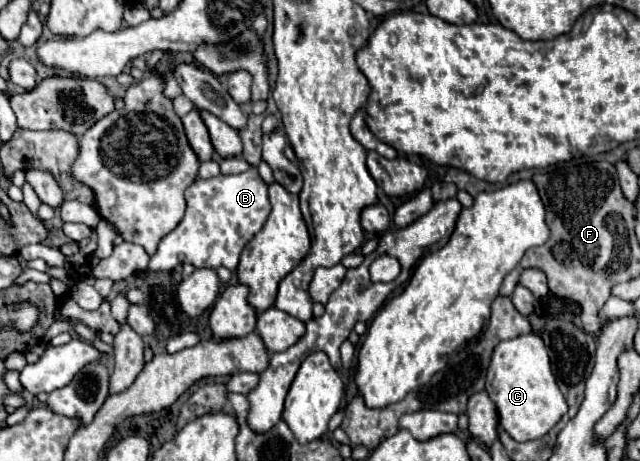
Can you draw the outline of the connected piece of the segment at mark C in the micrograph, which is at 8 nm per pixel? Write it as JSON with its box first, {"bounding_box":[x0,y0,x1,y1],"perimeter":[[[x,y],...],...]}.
{"bounding_box":[485,332,567,442],"perimeter":[[[537,332],[521,334],[495,346],[485,390],[497,406],[501,428],[517,442],[545,436],[561,420],[561,416],[567,414],[565,396],[555,384],[543,338]]]}

